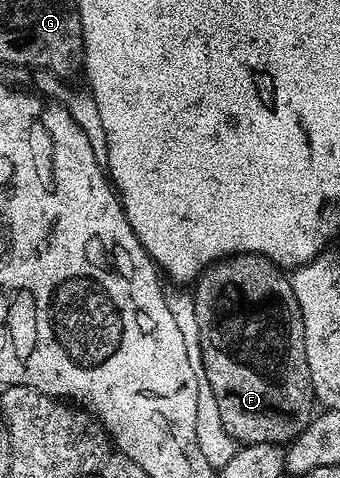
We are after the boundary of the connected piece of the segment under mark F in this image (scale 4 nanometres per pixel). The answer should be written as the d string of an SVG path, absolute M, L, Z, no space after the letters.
M242 252L238 256L228 256L225 260L218 260L209 268L202 271L192 288L196 318L200 322L200 350L202 351L202 368L208 374L208 382L212 386L212 394L216 394L216 406L220 406L220 422L224 422L224 430L239 445L248 444L276 444L289 445L303 430L308 427L312 419L310 404L312 393L310 390L310 375L308 374L308 358L304 346L304 318L300 314L300 302L296 302L296 294L290 285L291 277L278 265L273 264L266 256L257 256Z

